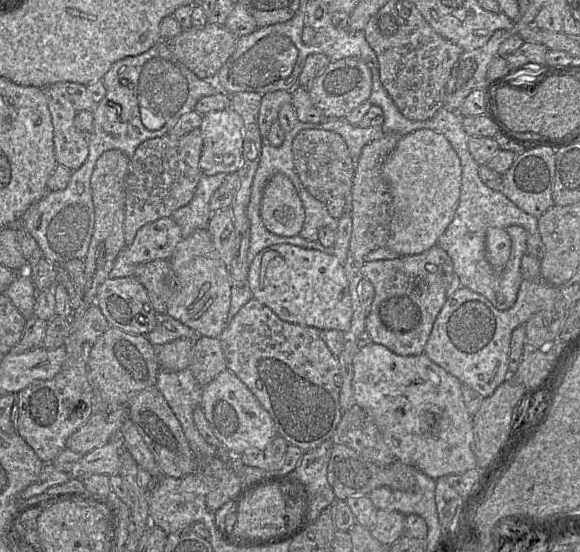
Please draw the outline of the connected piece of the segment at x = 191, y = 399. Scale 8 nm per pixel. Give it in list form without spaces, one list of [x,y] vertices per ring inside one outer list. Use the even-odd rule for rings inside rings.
[[[160,369],[157,376],[156,387],[180,422],[185,437],[198,461],[212,459],[218,456],[218,450],[203,439],[194,423],[193,413],[197,407],[201,407],[203,386],[196,381],[192,372],[189,369],[178,372]]]

